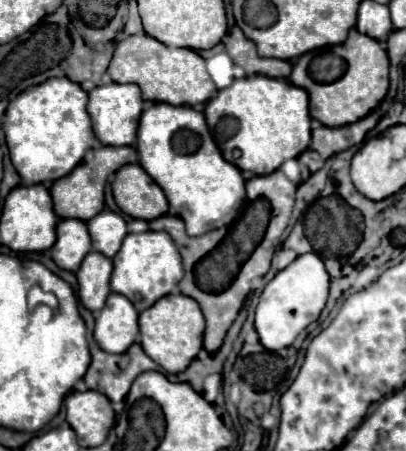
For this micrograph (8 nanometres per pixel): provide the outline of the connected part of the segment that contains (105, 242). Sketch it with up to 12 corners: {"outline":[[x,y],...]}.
{"outline":[[103,210],[87,222],[93,250],[113,258],[127,236],[125,220]]}

